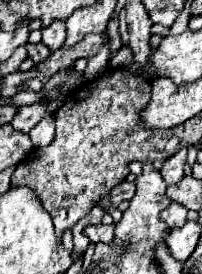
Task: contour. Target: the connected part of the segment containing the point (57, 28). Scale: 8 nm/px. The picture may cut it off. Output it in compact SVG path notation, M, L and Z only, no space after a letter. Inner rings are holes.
M55 20L49 28L43 28L41 32L43 32L43 44L49 46L51 52L55 52L63 46L63 42L65 42L65 22Z

